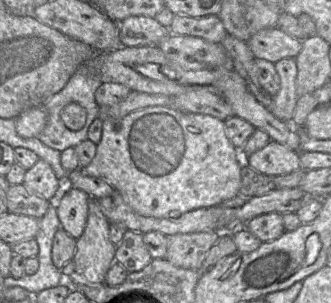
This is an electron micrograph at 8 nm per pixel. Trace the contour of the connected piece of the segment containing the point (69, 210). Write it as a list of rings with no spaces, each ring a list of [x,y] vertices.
[[[66,186],[54,201],[60,227],[75,239],[78,239],[85,229],[89,201],[90,197],[84,191]]]

